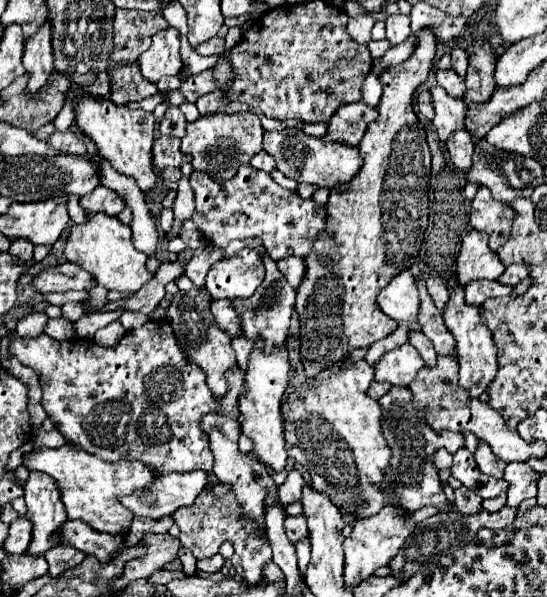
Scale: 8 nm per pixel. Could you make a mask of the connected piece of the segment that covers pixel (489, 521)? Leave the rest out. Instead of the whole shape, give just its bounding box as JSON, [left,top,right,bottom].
[388,505,518,581]

